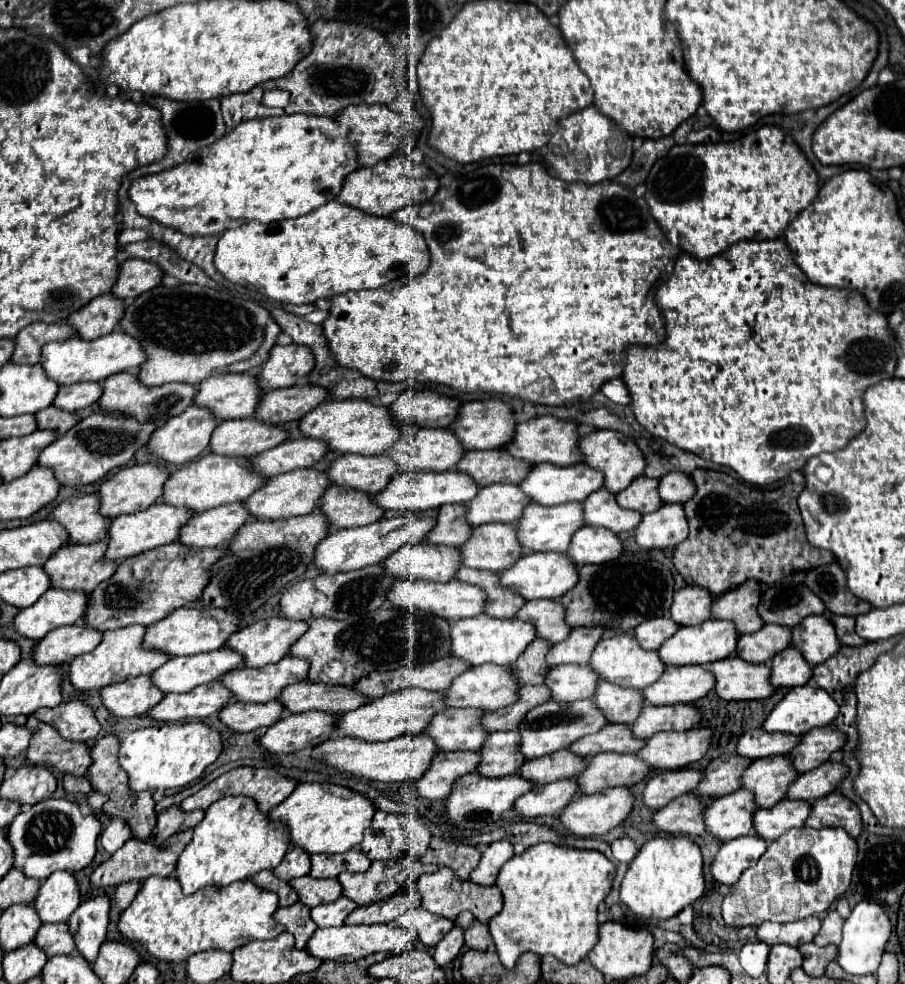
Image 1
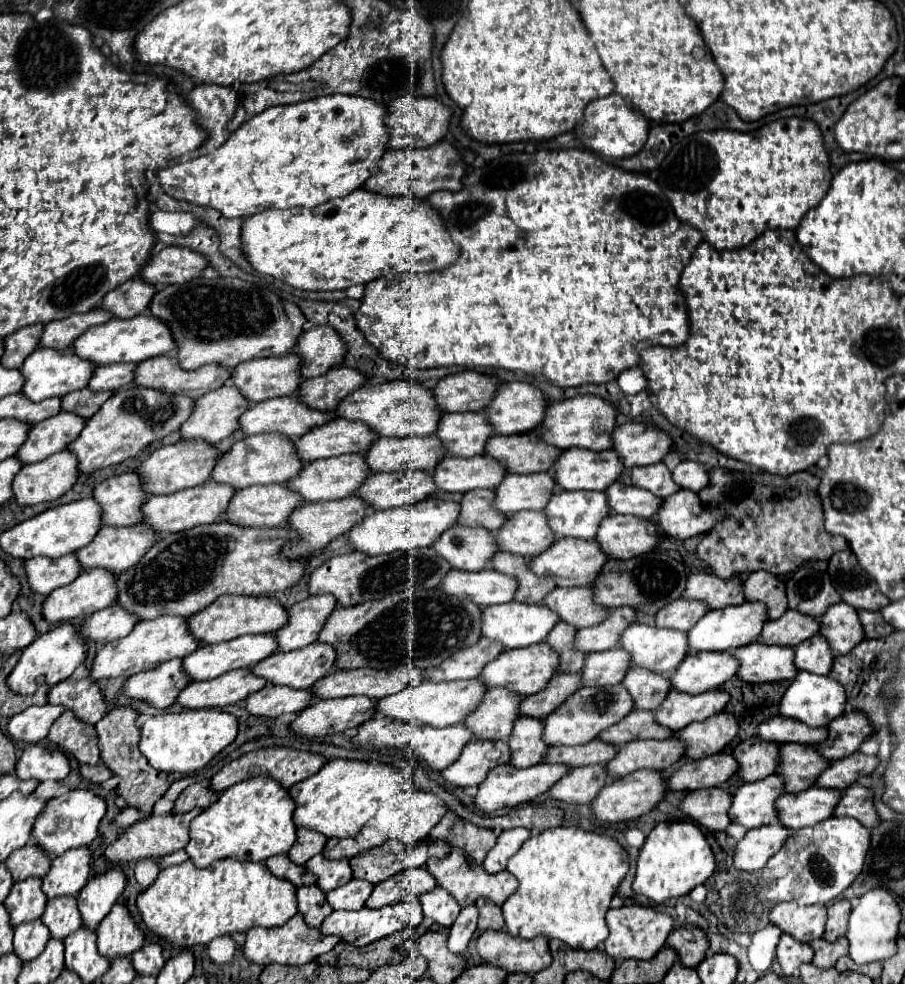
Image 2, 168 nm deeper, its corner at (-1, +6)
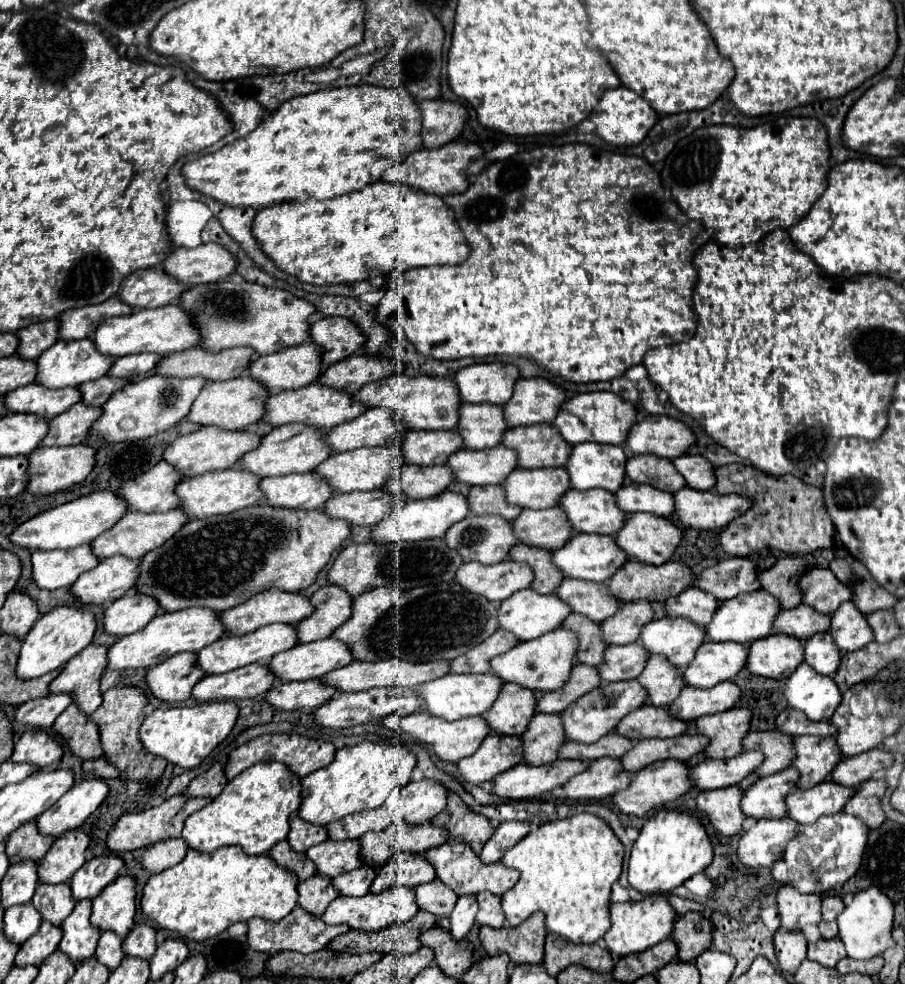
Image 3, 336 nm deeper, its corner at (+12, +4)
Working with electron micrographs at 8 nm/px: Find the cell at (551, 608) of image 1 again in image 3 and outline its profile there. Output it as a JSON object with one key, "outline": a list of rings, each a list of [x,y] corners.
{"outline":[[[564,579],[562,585],[556,589],[556,595],[564,599],[574,613],[586,615],[596,623],[614,615],[622,605],[618,597],[610,595],[606,583]]]}

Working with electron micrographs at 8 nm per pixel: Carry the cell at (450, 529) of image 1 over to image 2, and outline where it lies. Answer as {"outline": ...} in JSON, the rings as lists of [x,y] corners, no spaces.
{"outline":[[[473,489],[463,495],[459,501],[461,513],[457,525],[461,527],[483,527],[487,531],[499,529],[501,521],[505,521],[503,513],[493,513],[489,509],[489,501],[493,499],[493,489]]]}

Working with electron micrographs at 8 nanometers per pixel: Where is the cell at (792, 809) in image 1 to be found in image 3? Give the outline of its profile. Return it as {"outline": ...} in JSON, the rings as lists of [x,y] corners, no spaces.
{"outline":[[[824,781],[810,789],[796,789],[786,797],[788,817],[796,823],[814,823],[822,815],[832,815],[844,809],[856,787],[844,787],[834,781]]]}

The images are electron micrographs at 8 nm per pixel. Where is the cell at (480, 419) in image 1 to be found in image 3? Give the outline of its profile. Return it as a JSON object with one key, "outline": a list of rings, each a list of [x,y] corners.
{"outline":[[[542,377],[520,379],[512,399],[504,403],[504,415],[510,427],[552,423],[564,401],[566,391],[552,381]]]}

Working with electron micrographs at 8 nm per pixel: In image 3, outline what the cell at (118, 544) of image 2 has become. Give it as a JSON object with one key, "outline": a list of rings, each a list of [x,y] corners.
{"outline":[[[172,509],[166,513],[142,513],[142,511],[128,513],[112,529],[108,529],[108,531],[104,531],[104,535],[96,537],[92,541],[92,547],[100,559],[106,559],[112,555],[126,555],[130,559],[142,559],[148,551],[154,551],[164,541],[168,541],[174,533],[178,533],[184,523],[188,523],[188,515],[184,515],[182,509]]]}

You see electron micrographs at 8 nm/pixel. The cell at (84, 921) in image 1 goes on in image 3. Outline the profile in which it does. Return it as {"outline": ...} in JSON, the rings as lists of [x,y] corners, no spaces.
{"outline":[[[100,855],[86,861],[72,875],[72,881],[70,881],[74,899],[76,901],[94,899],[108,883],[112,883],[112,879],[116,879],[122,867],[124,867],[124,861],[118,855]]]}

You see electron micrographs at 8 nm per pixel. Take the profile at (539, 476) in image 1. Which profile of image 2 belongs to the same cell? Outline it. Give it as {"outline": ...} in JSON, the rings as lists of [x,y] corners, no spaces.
{"outline":[[[567,449],[551,465],[555,485],[565,491],[605,491],[621,471],[621,463],[611,449],[597,453],[589,453],[587,449]]]}

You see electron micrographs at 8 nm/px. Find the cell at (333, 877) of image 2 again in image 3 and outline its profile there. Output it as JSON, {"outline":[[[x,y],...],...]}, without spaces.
{"outline":[[[348,839],[348,841],[324,841],[320,845],[314,845],[306,851],[308,859],[312,859],[318,865],[318,873],[336,877],[340,873],[352,871],[362,865],[360,859],[360,841]]]}

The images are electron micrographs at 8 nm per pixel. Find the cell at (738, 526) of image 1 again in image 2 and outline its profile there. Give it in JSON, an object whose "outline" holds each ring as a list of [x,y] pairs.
{"outline":[[[709,469],[709,485],[699,491],[699,499],[705,507],[721,509],[725,519],[717,521],[711,531],[697,545],[697,559],[707,563],[711,573],[719,579],[731,579],[733,575],[747,575],[753,571],[767,571],[777,577],[783,577],[795,571],[803,561],[827,561],[833,553],[847,549],[847,541],[843,537],[833,537],[825,533],[821,521],[821,501],[817,497],[819,479],[809,471],[799,471],[789,477],[777,477],[769,473],[733,473],[729,469]]]}

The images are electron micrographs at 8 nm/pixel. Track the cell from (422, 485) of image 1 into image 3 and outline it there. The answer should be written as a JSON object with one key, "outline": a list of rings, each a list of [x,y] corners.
{"outline":[[[504,445],[484,451],[460,449],[450,457],[448,465],[456,475],[456,481],[464,481],[468,485],[492,485],[506,481],[508,473],[512,473],[518,465],[518,455]]]}

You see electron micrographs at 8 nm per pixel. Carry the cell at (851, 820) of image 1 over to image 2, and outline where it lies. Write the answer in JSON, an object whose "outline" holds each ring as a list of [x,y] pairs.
{"outline":[[[857,783],[849,785],[843,791],[843,797],[839,799],[839,803],[835,805],[833,817],[841,817],[841,815],[849,815],[865,827],[879,825],[879,817],[873,809],[873,793],[867,787],[861,787]]]}

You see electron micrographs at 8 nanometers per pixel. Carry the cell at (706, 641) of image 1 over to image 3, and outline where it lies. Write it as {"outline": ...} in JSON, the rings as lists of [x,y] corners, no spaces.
{"outline":[[[752,591],[744,595],[736,595],[734,599],[722,601],[710,625],[706,625],[706,635],[712,641],[736,641],[736,643],[752,643],[756,639],[768,637],[772,633],[772,623],[780,613],[780,603],[768,591]]]}

